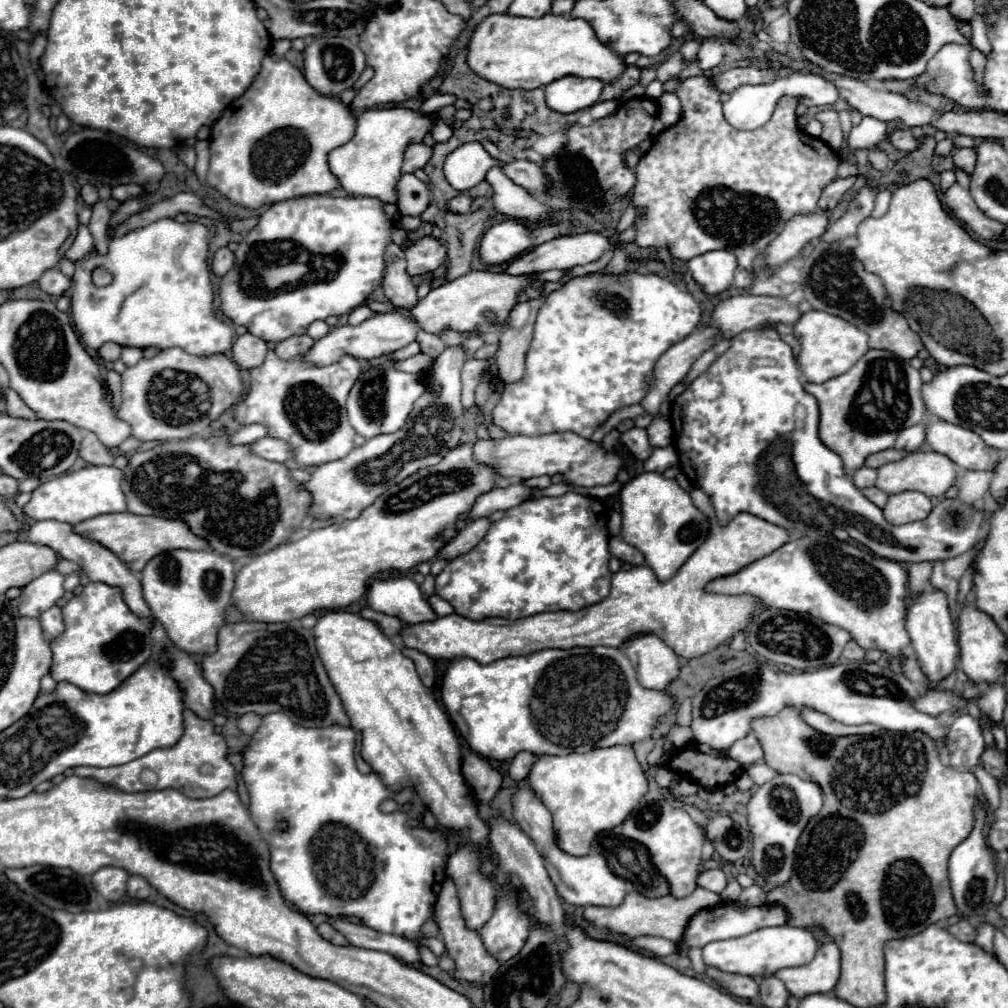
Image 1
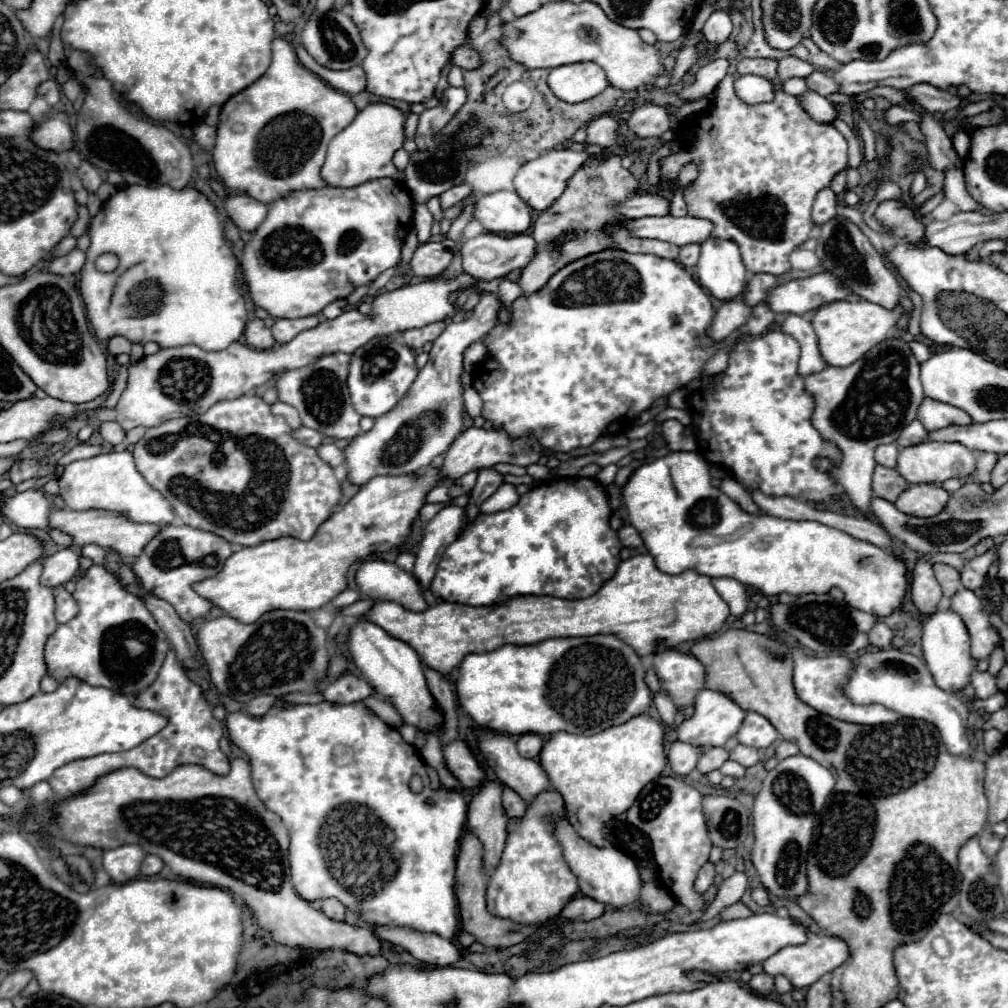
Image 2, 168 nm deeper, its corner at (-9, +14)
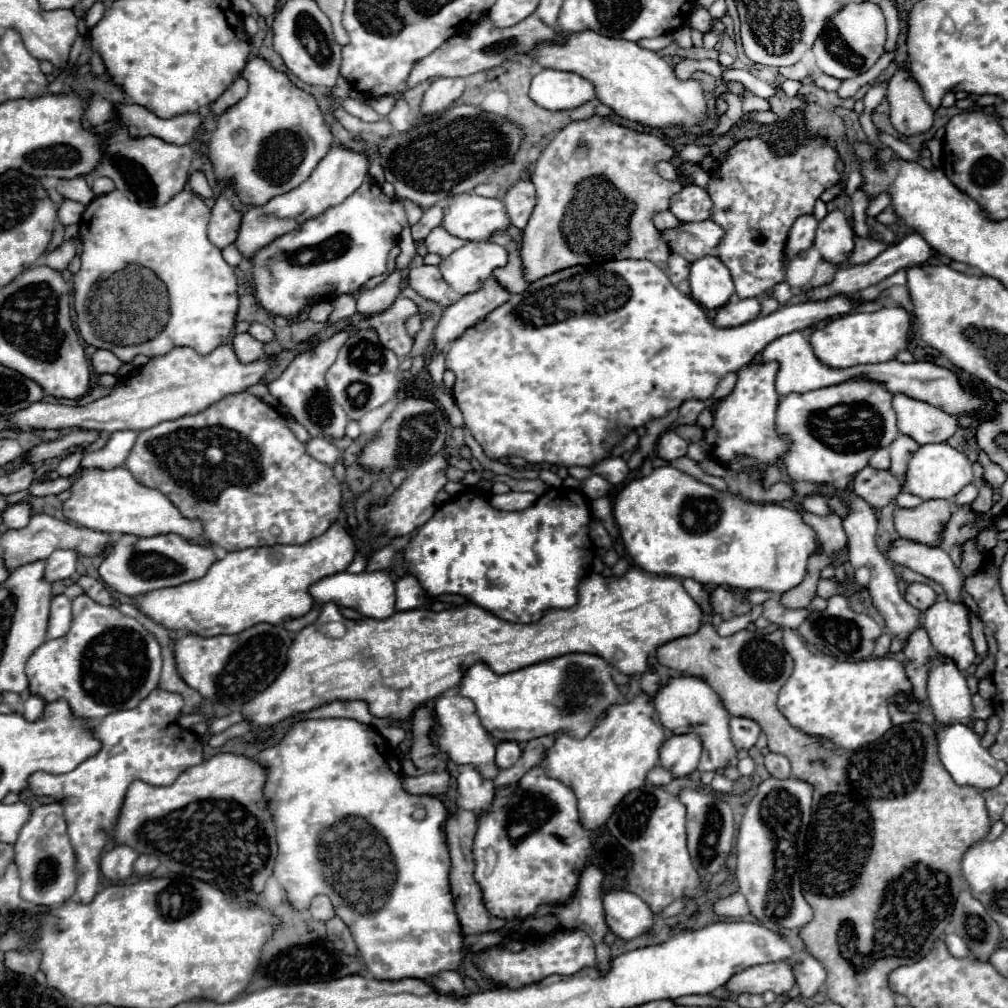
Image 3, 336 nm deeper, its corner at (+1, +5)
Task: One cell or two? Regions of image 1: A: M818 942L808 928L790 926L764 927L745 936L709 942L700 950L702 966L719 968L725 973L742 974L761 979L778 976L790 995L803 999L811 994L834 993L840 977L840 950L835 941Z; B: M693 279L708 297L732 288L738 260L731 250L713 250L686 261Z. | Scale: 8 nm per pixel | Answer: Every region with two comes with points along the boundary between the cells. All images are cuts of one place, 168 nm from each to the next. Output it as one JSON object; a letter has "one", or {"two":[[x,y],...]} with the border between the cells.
{"A":{"two":[[819,943],[816,952],[808,962],[803,965],[783,967],[773,974]]},"B":"one"}

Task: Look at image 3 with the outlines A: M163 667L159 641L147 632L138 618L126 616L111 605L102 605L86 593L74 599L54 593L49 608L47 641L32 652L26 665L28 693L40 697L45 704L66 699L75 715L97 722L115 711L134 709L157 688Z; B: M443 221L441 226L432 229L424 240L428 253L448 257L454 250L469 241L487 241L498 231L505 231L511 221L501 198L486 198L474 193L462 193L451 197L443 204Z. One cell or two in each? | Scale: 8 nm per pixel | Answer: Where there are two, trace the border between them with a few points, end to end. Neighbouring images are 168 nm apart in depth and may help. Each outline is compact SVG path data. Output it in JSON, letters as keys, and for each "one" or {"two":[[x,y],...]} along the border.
{"A":{"two":[[71,599],[71,620],[68,630],[61,636],[47,639]]},"B":{"two":[[440,226],[449,234],[464,238],[467,241]]}}

